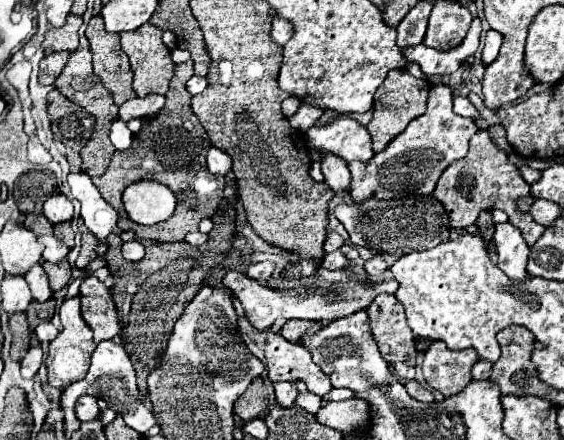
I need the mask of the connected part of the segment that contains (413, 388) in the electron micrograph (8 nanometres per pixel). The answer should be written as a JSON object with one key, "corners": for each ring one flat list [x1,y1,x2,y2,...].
{"corners":[[415,379,405,381,405,387,407,387,407,391,409,391,409,395,411,395,413,399,423,401,423,403,431,403,431,401,433,401,433,393,431,393,429,389,421,387,421,385,419,385]]}

